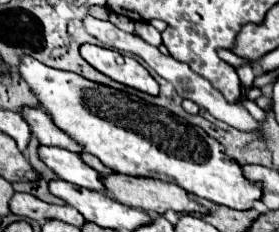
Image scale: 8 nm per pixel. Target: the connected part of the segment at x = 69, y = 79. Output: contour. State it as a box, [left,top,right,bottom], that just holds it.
[17,54,261,210]

